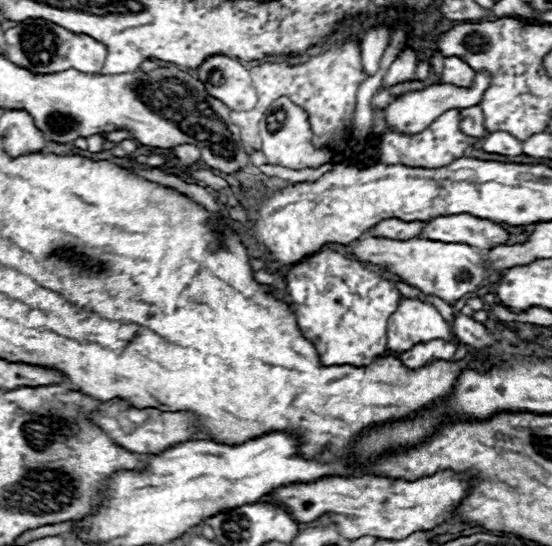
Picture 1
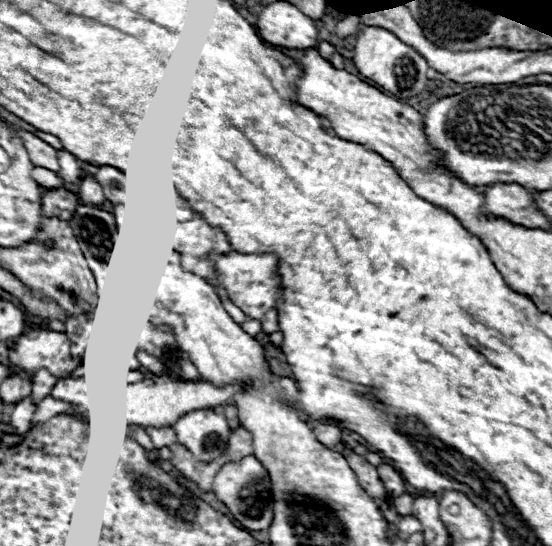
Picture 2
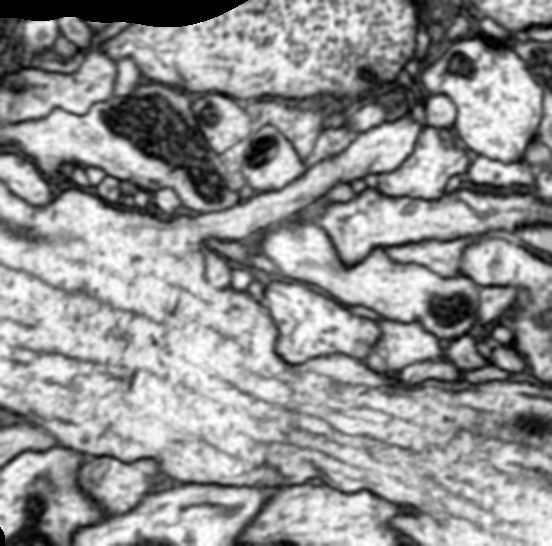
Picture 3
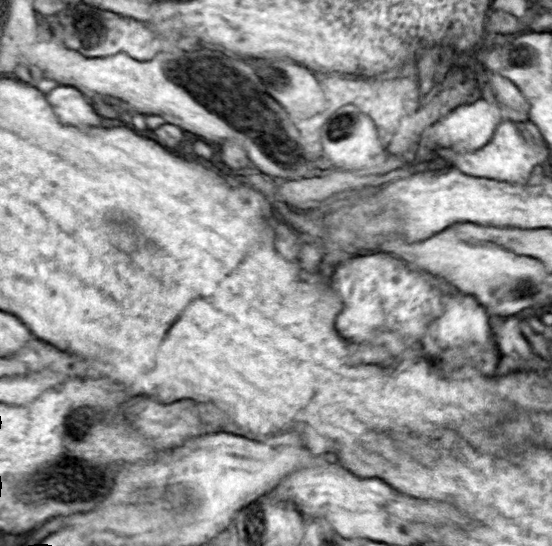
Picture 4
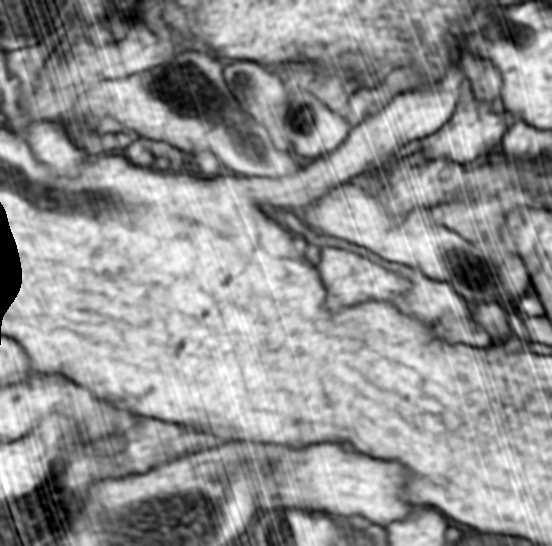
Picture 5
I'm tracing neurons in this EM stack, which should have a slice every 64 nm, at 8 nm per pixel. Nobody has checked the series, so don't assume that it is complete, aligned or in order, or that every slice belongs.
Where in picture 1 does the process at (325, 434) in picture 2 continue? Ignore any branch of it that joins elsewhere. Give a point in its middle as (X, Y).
(189, 154)

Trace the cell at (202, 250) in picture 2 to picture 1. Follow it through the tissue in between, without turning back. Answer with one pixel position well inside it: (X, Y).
(412, 323)

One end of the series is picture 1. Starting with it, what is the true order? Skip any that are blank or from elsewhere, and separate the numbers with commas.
1, 4, 3, 5, 2

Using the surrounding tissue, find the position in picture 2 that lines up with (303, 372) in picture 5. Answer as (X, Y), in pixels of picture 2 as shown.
(341, 203)

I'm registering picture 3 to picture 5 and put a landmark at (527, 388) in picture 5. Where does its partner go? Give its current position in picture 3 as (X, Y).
(494, 416)

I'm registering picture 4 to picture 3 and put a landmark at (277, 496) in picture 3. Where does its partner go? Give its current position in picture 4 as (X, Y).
(293, 464)

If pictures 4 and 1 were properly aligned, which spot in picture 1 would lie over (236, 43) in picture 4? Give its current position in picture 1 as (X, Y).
(185, 52)

